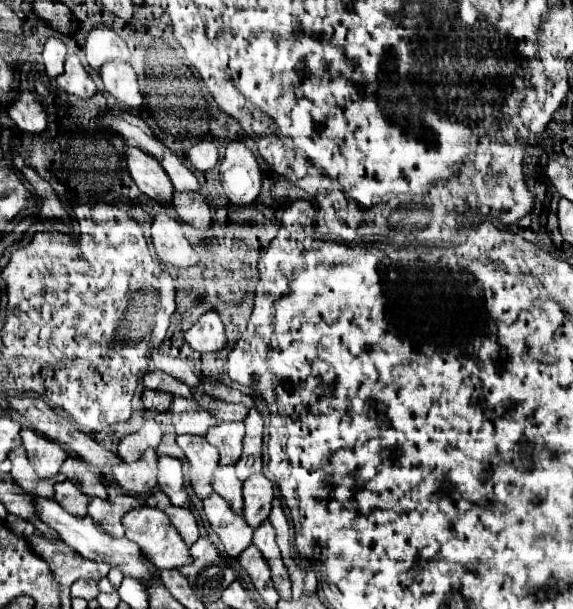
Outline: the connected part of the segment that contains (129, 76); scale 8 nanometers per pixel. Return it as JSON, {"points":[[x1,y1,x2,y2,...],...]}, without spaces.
{"points":[[107,62,101,66,99,72,103,86,109,94,113,94,123,106,129,108,141,108,143,106,143,94,139,92,137,74,135,70,125,62]]}

